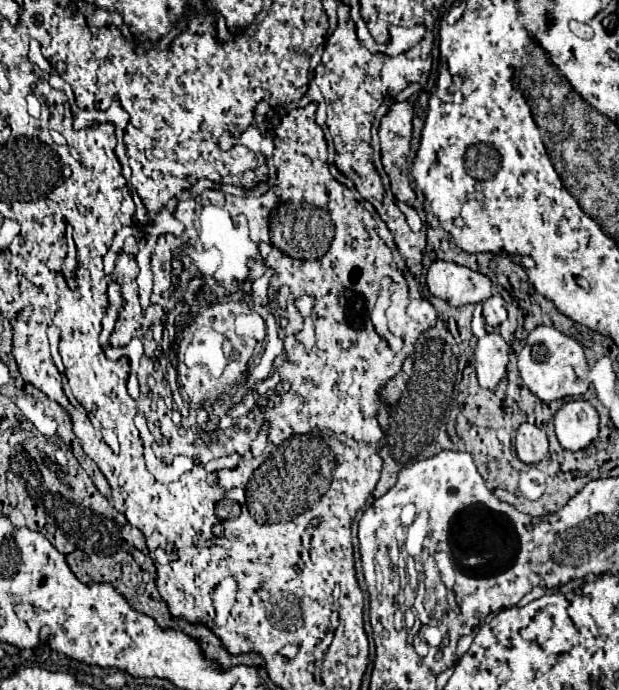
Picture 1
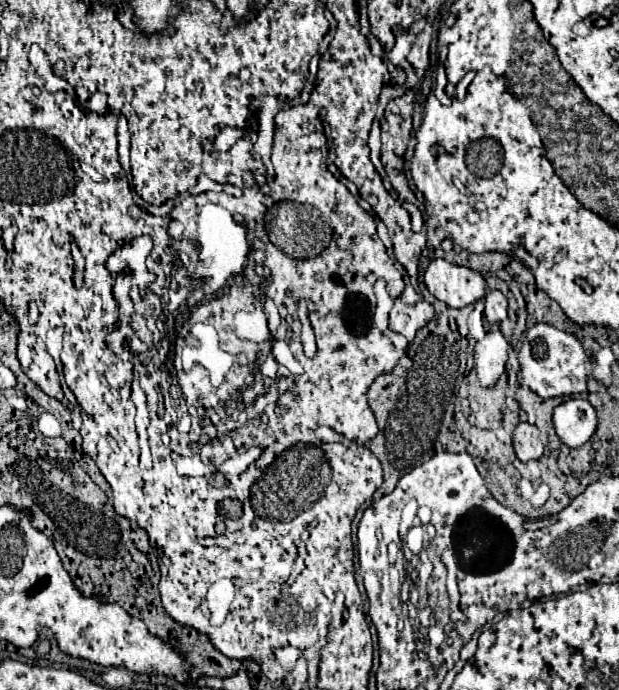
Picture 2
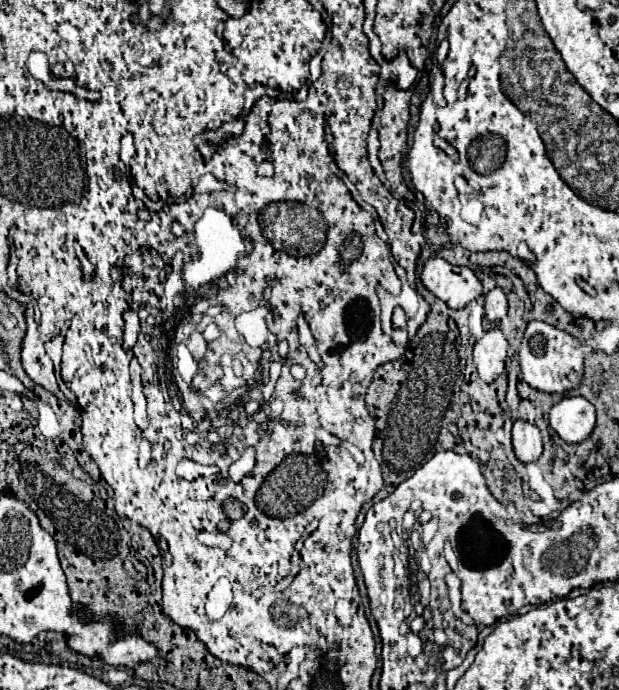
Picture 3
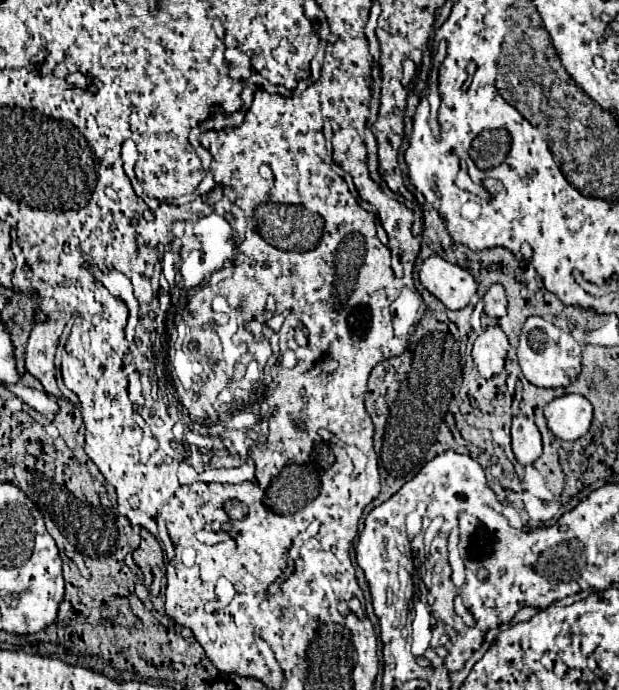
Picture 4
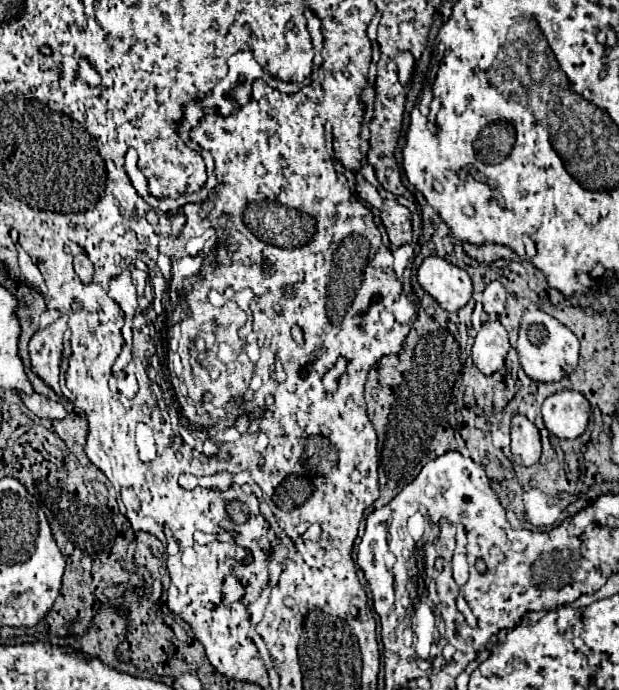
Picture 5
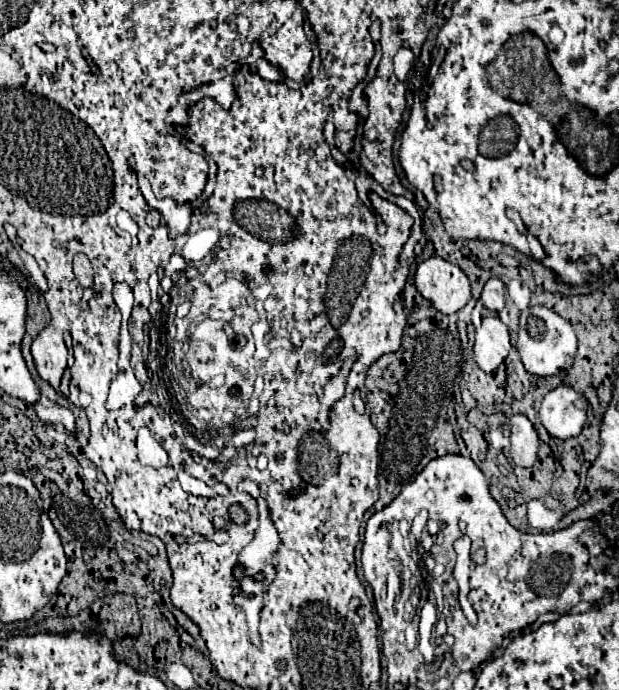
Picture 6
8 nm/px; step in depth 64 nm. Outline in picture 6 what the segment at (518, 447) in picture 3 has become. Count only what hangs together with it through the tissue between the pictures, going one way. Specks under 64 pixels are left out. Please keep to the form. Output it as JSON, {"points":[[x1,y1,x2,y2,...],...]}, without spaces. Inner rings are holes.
{"points":[[516,414,510,420,512,424,512,446,510,446,510,458,516,466,532,466,536,462,538,452,538,434,532,426,532,422,524,414]]}

